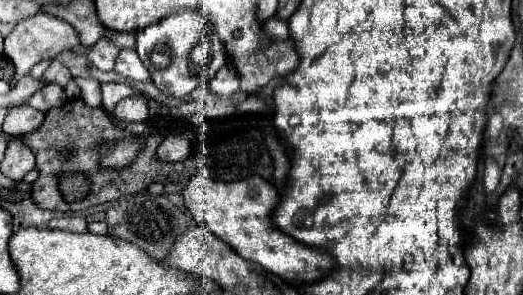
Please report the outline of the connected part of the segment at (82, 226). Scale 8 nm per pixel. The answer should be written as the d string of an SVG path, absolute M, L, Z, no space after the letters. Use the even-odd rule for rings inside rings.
M60 217L60 219L52 219L48 223L50 229L66 229L66 231L74 231L74 233L84 233L88 231L88 221L84 217Z

